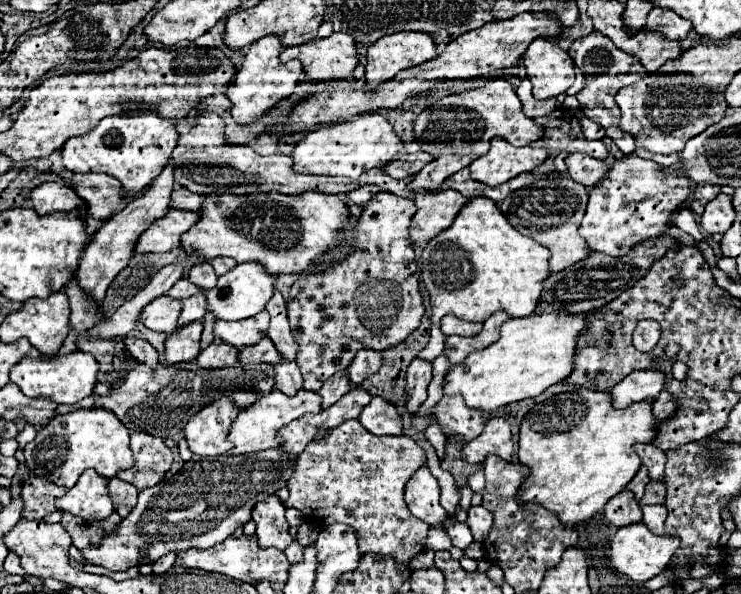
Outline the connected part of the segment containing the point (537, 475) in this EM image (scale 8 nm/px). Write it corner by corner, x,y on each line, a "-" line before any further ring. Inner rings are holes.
579,388
575,392
561,392
545,402
535,404
521,422
519,438
519,462
531,468
531,478
519,490
521,502
537,502
547,510
555,512
565,526
575,526
577,522
589,520
593,514
603,510
603,506
619,494
627,482
641,468
641,458
635,454
633,444
653,442
657,436
659,420
651,412
653,402
635,402
631,408
617,410
611,404
611,396
599,390

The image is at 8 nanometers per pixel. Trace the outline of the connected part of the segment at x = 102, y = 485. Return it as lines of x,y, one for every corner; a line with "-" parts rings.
85,470
77,484
67,490
55,504
59,512
69,512
87,522
105,520
113,514
113,502
107,492
107,478
101,478
95,470

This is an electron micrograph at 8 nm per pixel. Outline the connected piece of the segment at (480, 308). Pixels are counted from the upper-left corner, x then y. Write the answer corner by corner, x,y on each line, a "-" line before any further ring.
473,198
453,226
443,230
421,254
421,280
433,302
431,338
419,358
433,362
441,350
445,336
437,336
439,320
453,312
461,320
485,322
491,314
503,310
511,318
531,316
541,300
543,282
549,278
549,250
533,238
519,234
489,198

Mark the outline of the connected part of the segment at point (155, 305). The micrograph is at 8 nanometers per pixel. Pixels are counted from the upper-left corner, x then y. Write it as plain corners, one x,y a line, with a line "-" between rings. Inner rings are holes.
159,296
153,302
149,302
143,312
139,314
139,320
155,332
171,334
177,328
177,318
181,314
183,304
171,296

